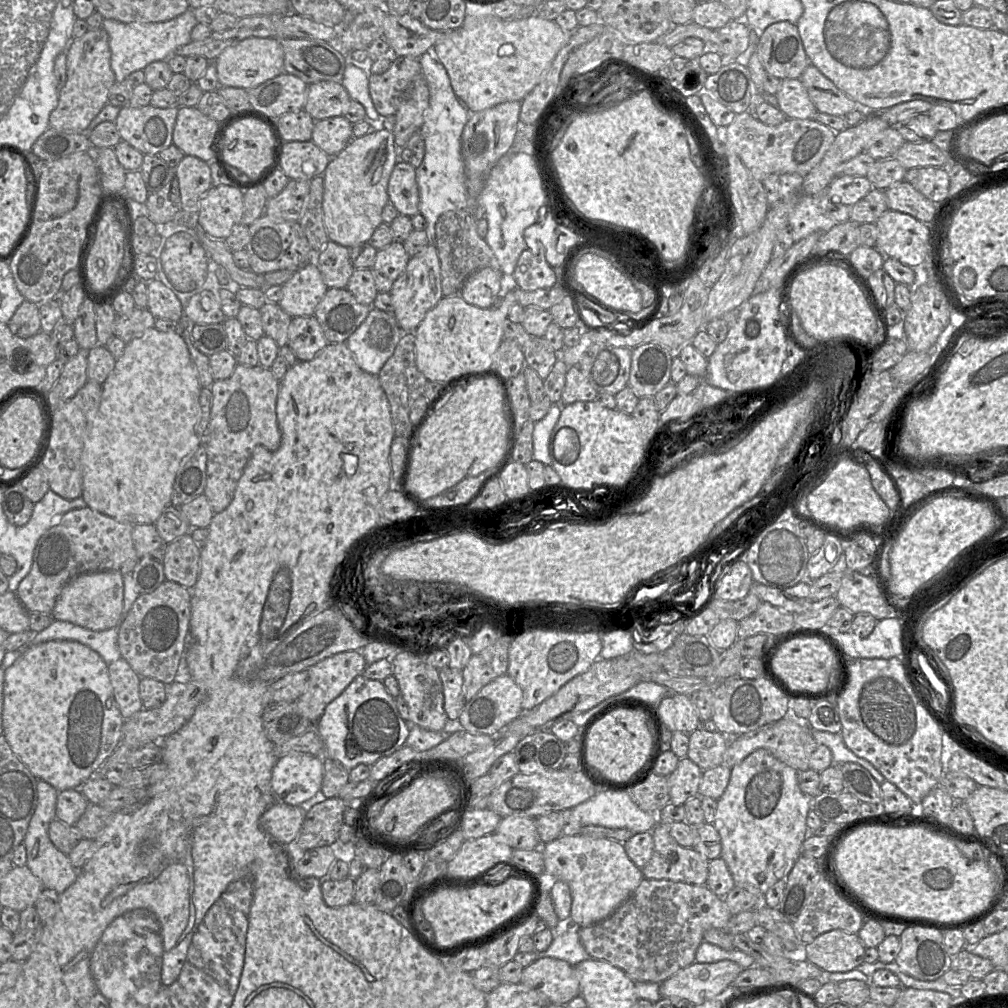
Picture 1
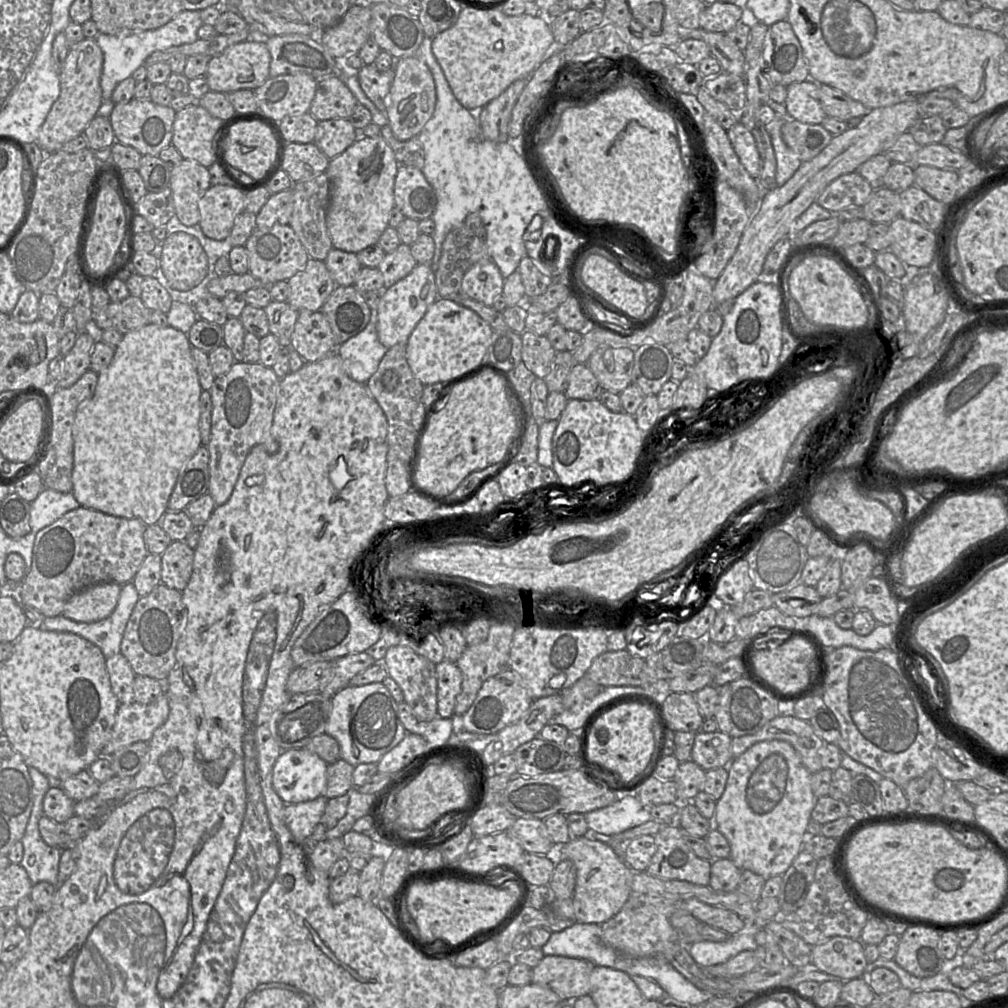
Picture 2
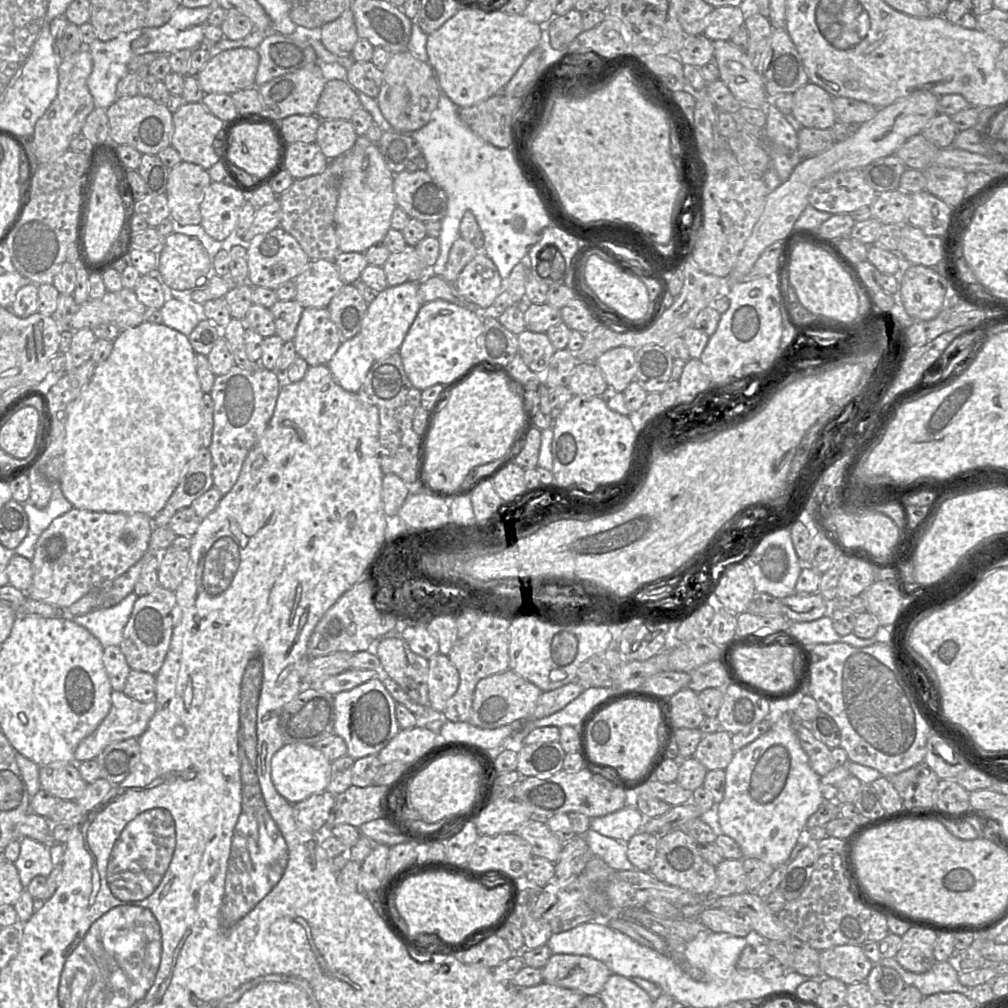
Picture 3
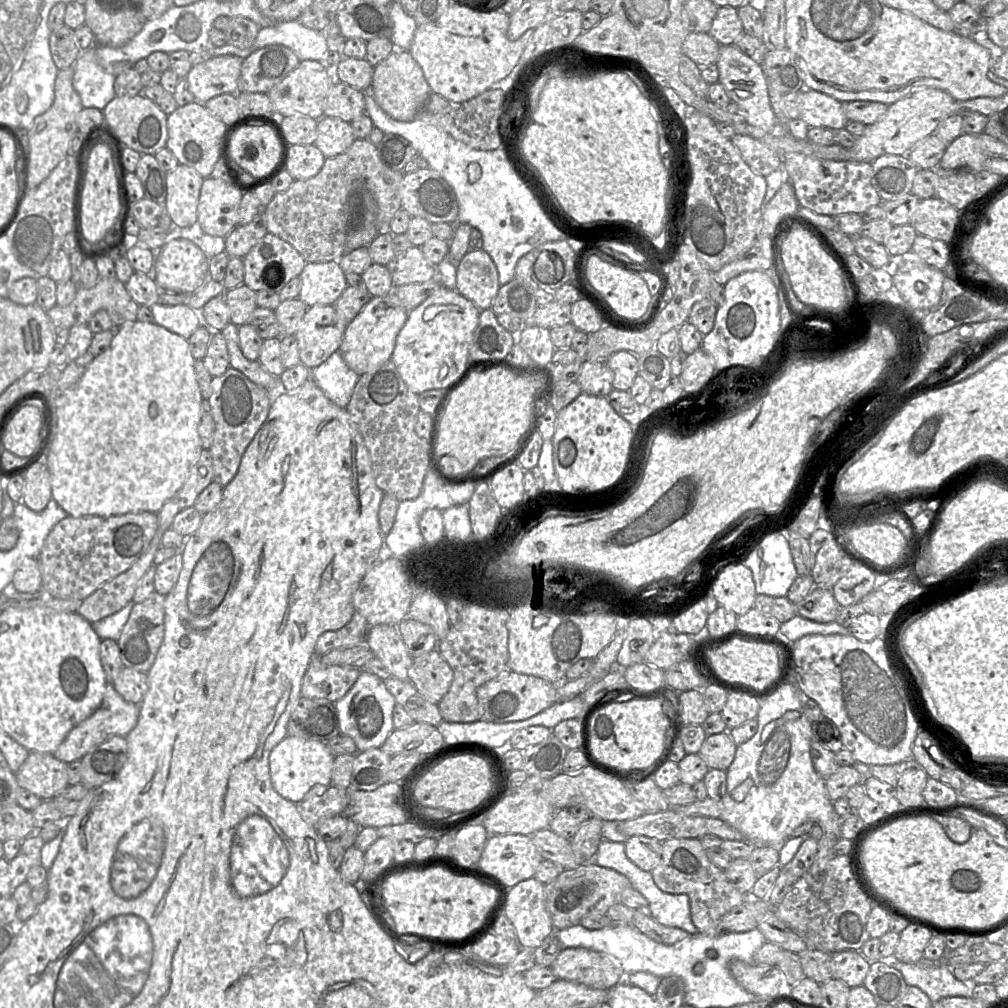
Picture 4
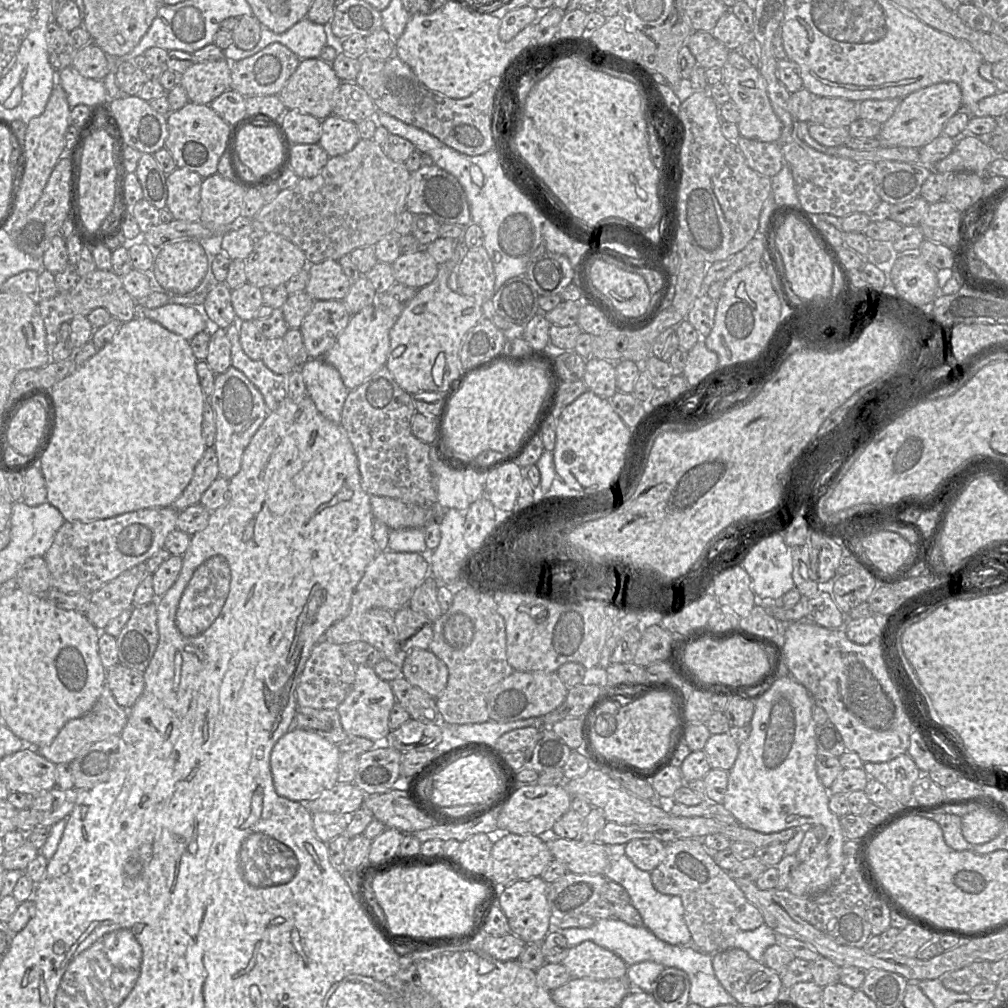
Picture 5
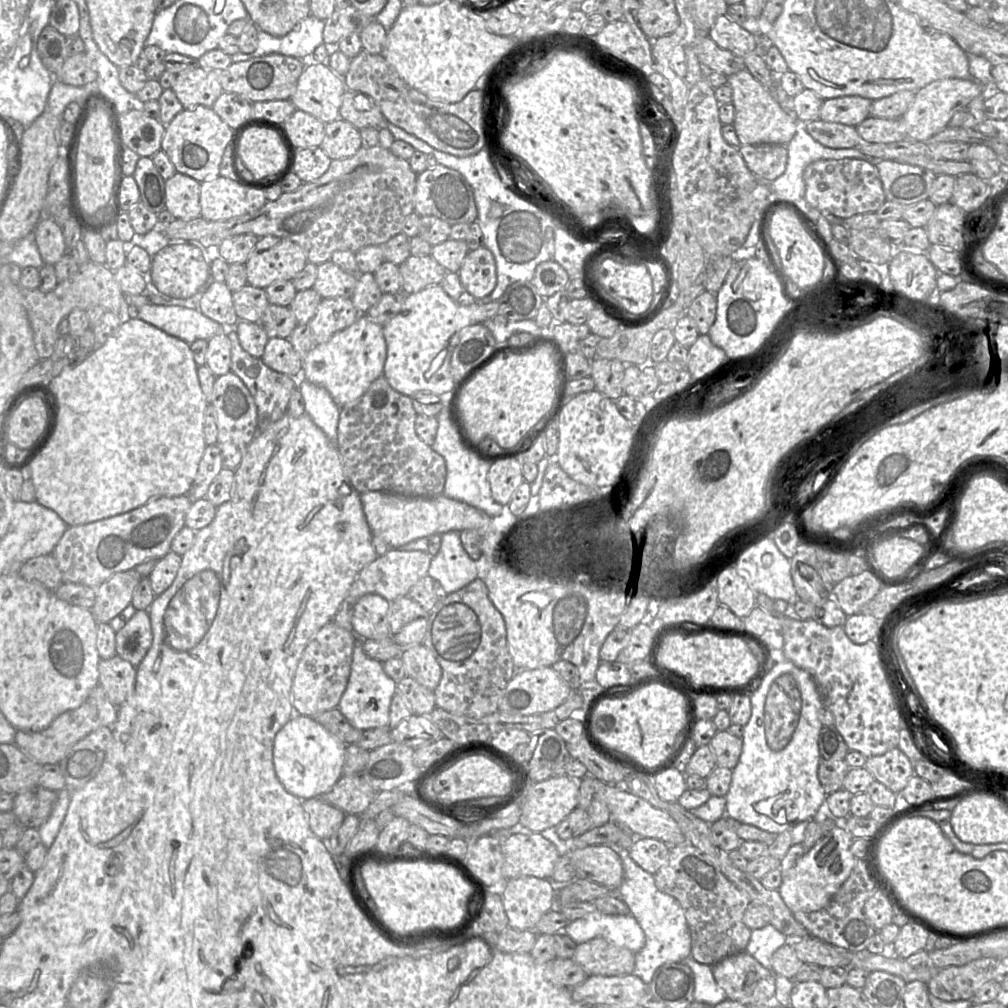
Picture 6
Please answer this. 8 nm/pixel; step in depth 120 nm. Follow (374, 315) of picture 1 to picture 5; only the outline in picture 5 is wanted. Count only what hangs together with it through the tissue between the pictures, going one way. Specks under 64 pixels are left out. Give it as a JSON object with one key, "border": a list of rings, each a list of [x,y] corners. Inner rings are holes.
{"border":[[[309,359],[300,368],[308,396],[330,421],[341,423],[342,409],[350,392],[339,371],[323,359]]]}

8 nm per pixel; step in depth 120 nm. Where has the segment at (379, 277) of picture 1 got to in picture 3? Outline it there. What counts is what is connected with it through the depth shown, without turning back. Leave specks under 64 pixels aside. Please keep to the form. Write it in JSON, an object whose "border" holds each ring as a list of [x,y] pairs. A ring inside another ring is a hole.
{"border":[[[409,245],[400,252],[391,253],[382,267],[388,286],[420,282],[429,274],[429,269],[417,254],[416,248]]]}

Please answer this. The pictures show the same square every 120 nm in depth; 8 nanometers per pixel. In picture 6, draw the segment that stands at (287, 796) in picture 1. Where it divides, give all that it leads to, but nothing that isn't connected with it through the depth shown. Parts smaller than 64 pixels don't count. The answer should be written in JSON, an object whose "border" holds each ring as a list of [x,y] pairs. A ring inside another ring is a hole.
{"border":[[[294,715],[274,739],[276,776],[285,790],[300,800],[321,797],[331,791],[343,775],[346,746],[314,718]]]}

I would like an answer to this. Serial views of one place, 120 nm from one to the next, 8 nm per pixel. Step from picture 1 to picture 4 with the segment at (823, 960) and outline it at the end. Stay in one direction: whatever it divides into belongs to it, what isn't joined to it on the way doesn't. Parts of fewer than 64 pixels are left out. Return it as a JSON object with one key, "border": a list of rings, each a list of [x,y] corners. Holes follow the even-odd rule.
{"border":[[[841,951],[831,954],[832,978],[843,981],[849,988],[863,985],[871,963],[860,951]]]}

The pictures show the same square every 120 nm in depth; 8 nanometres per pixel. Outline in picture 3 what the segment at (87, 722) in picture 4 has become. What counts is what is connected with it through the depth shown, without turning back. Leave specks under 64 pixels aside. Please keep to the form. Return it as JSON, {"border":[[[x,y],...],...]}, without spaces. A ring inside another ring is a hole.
{"border":[[[113,690],[107,716],[97,729],[83,739],[74,753],[74,762],[81,763],[97,757],[108,745],[140,737],[156,712],[156,702],[140,702],[123,692]]]}

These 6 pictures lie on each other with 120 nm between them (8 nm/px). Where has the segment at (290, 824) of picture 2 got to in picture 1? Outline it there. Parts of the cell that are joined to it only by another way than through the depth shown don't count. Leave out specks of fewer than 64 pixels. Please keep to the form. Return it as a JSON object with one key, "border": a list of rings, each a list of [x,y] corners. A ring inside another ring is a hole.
{"border":[[[276,801],[261,816],[260,827],[278,842],[290,844],[296,839],[305,815],[306,809],[301,806]]]}

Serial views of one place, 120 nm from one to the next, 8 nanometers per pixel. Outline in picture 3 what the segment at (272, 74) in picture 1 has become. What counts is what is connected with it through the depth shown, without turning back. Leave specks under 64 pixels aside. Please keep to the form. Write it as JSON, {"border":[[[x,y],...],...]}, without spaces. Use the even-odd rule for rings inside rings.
{"border":[[[234,48],[213,52],[196,79],[205,94],[233,94],[255,86],[257,49]]]}

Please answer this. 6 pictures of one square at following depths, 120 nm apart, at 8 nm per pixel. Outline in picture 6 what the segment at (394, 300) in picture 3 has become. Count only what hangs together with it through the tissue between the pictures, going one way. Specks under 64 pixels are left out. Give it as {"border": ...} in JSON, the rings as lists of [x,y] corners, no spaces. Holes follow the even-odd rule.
{"border":[[[360,315],[351,326],[337,332],[327,342],[315,345],[308,352],[302,360],[300,378],[326,389],[334,402],[343,407],[360,399],[372,382],[383,375],[386,358],[383,326]]]}

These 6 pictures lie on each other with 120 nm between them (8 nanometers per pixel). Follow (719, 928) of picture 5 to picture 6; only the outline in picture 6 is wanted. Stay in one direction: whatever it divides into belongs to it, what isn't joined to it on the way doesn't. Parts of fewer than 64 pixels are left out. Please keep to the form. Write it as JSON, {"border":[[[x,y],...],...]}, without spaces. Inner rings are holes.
{"border":[[[688,842],[670,846],[667,862],[654,874],[656,887],[681,905],[691,935],[691,957],[714,966],[722,959],[743,952],[752,930],[743,922],[749,896],[729,881],[718,865]]]}

